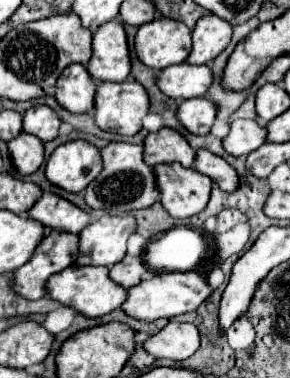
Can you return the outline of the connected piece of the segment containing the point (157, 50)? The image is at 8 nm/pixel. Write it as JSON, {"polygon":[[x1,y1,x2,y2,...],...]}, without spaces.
{"polygon":[[156,17,144,23,136,33,136,53,138,59,160,71,164,67,184,63,192,49,192,31,178,19]]}

